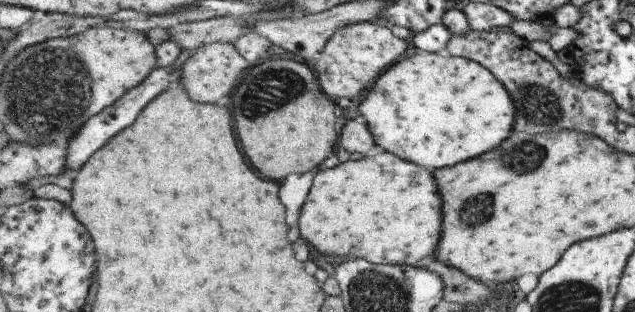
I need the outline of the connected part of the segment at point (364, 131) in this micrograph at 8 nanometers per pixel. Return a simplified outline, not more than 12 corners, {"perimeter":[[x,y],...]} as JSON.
{"perimeter":[[365,116],[343,122],[338,144],[349,154],[377,150]]}

